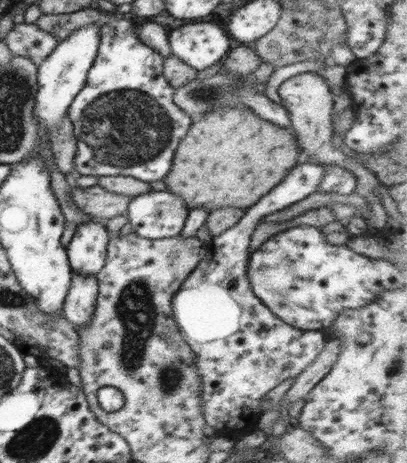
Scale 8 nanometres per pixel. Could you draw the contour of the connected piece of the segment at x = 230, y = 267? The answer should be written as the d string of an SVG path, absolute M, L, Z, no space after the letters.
M305 160L296 164L296 167L286 175L286 179L282 179L282 183L271 190L272 193L264 195L258 203L245 210L245 214L236 225L220 235L213 236L212 241L208 243L208 253L196 265L196 269L190 272L186 281L183 281L171 301L172 313L180 334L196 356L196 371L202 380L200 399L204 421L217 432L218 436L232 437L237 441L256 429L260 415L258 407L262 403L262 397L285 379L296 378L301 374L307 365L316 360L316 356L329 340L325 331L300 330L272 315L270 309L262 305L262 300L250 291L250 282L247 278L247 265L252 253L248 250L250 237L260 219L314 194L320 185L324 170L324 164Z

